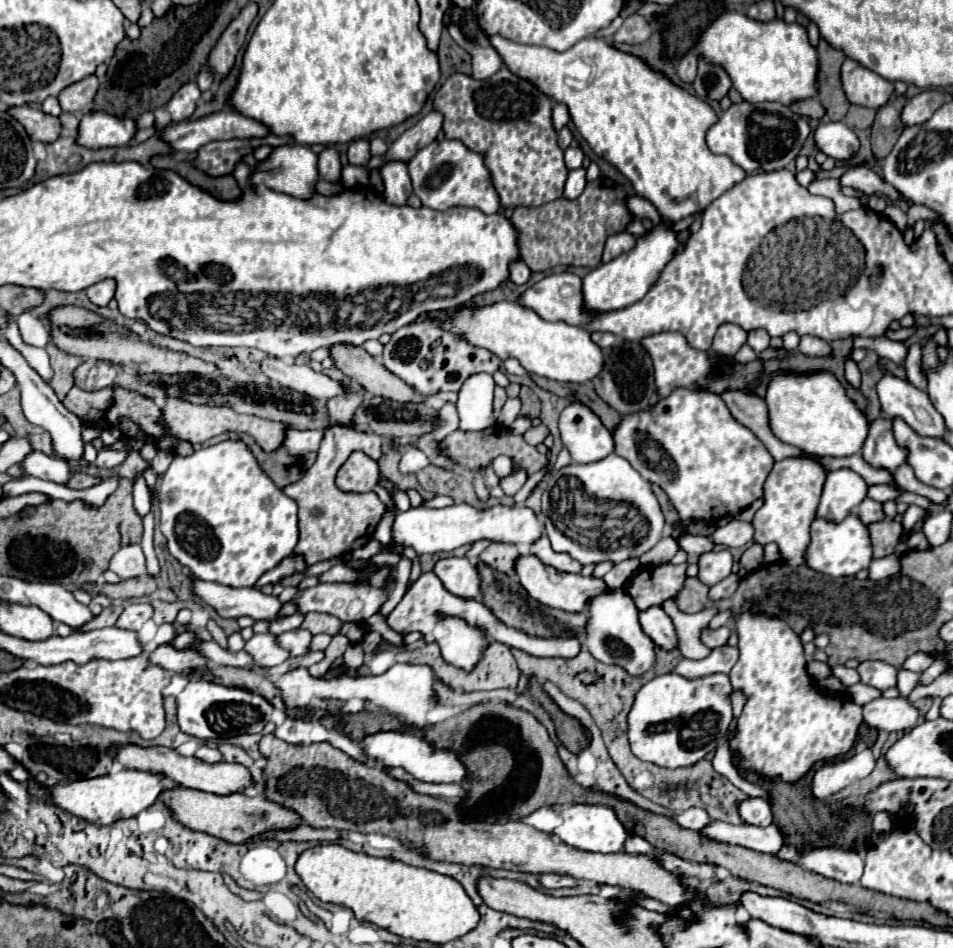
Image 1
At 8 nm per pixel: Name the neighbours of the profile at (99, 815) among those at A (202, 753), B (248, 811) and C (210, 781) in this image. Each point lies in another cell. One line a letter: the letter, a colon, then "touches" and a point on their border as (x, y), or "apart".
A: apart
B: touches (167, 789)
C: touches (152, 772)

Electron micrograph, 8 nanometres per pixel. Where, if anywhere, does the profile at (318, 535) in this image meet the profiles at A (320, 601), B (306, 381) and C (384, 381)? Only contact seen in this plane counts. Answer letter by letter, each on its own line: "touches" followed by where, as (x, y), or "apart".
A: apart
B: touches (341, 392)
C: touches (356, 384)

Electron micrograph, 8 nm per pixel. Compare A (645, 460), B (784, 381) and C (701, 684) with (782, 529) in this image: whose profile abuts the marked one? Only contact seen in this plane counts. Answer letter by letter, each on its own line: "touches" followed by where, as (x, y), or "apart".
A: touches (766, 479)
B: touches (813, 455)
C: apart

